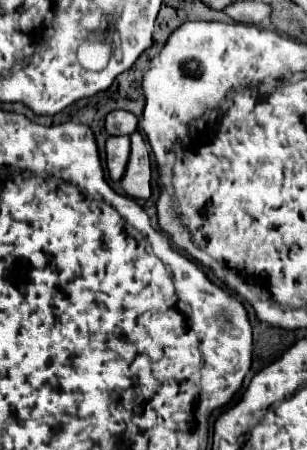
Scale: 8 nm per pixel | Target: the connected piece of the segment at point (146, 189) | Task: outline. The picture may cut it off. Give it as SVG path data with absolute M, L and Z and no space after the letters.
M139 131L131 135L131 159L127 165L127 173L121 179L121 187L133 199L149 199L153 193L149 145Z

